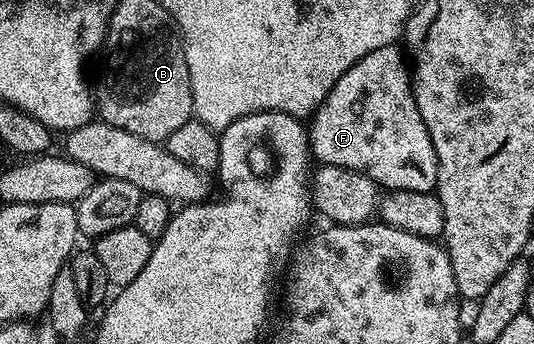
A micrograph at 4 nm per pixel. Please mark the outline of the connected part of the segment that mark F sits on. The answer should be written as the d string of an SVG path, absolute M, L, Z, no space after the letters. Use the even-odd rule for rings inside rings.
M396 44L382 46L382 50L374 50L374 54L366 54L366 58L354 62L354 66L350 66L350 70L346 70L346 74L334 82L330 94L326 94L324 101L312 113L307 129L308 147L320 164L358 170L384 190L430 192L435 189L438 158L434 154L434 142L430 142L426 122L422 122L422 114L418 114L418 102L412 93L409 61Z

